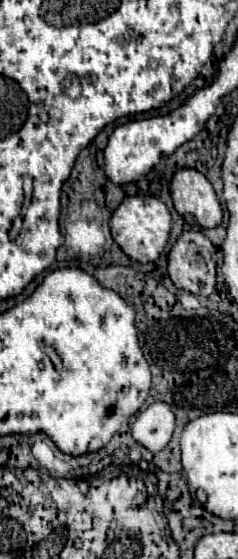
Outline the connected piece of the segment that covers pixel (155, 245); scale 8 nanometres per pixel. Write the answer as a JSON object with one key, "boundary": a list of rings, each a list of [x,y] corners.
{"boundary":[[[131,196],[121,202],[111,218],[111,234],[119,248],[135,262],[155,262],[163,248],[167,246],[171,232],[171,214],[167,206],[153,196]]]}

